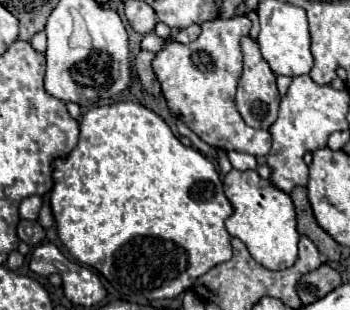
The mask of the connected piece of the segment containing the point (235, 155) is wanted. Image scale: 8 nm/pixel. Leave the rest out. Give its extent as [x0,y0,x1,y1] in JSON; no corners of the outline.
[229,152,257,170]

